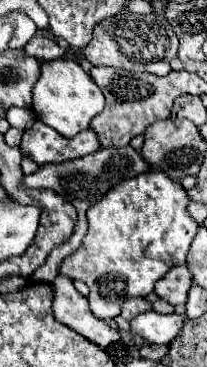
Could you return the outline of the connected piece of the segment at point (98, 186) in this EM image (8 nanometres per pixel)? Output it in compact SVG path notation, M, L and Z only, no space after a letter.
M126 146L126 148L100 148L94 154L76 158L76 160L70 160L70 162L62 162L62 164L44 164L34 174L24 176L22 182L28 188L50 188L56 194L60 194L66 202L70 202L78 212L78 220L76 220L76 226L74 226L74 236L68 238L68 242L60 244L56 250L52 250L50 258L44 262L44 266L40 270L36 270L32 280L34 282L42 280L42 282L50 284L58 276L58 268L64 262L64 258L70 256L80 246L80 242L82 242L82 238L84 238L84 234L88 230L86 210L92 204L96 204L116 184L120 184L120 182L124 182L128 178L134 178L134 176L138 176L142 172L148 172L148 170L150 170L150 164L144 162L142 154L138 150L134 150L132 146Z

